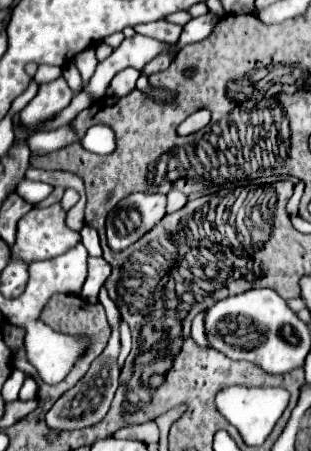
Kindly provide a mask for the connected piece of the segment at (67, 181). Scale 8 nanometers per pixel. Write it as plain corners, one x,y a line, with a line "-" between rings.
27,170
27,178
39,180
45,184
53,186
53,192
47,196
47,206
53,202
59,202
63,192
67,188
75,188
79,192
79,218
77,222
83,222
83,212
85,212
85,186
83,180
73,174
73,172
63,172
63,170

